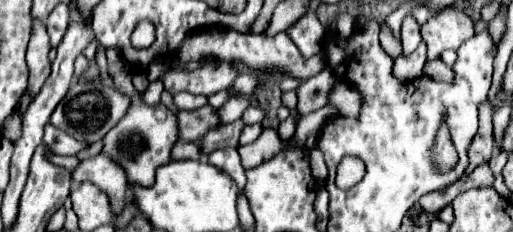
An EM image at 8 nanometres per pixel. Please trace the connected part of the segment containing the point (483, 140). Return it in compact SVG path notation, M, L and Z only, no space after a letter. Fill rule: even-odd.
M488 102L480 106L480 128L472 140L470 148L470 164L468 164L468 174L478 166L484 164L492 158L494 154L494 136L492 136L492 110L488 108Z

